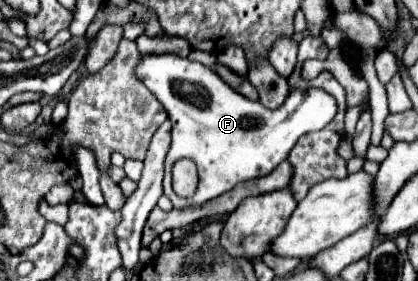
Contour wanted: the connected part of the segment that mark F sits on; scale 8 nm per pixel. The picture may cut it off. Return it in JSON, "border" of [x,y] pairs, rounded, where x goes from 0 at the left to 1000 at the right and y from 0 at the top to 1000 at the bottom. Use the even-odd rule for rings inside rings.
{"border":[[[340,192],[321,263],[407,406],[409,512],[392,580],[392,694],[411,712],[416,740],[488,726],[574,648],[646,619],[689,562],[718,484],[770,463],[809,391],[804,356],[766,313],[694,320],[670,384],[641,391],[622,363],[565,335],[507,242],[421,192]],[[431,562],[455,562],[474,591],[478,655],[464,705],[426,705],[411,676],[411,591]]]}

